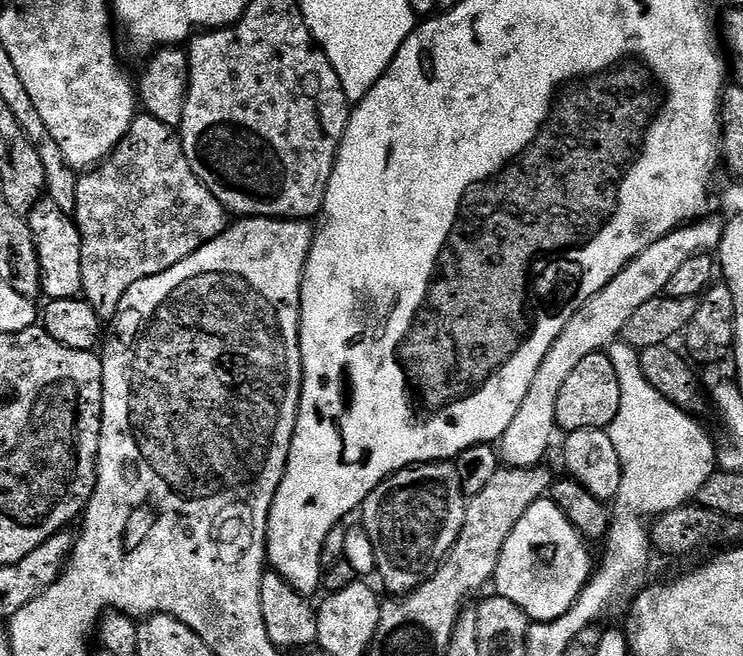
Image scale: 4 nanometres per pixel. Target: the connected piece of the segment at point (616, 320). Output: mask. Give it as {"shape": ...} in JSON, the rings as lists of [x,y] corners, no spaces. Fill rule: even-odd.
{"shape":[[[701,218],[675,228],[658,242],[646,246],[642,254],[638,254],[623,268],[613,280],[606,282],[598,294],[589,298],[582,310],[566,322],[566,330],[558,334],[554,346],[550,346],[550,354],[542,358],[542,366],[538,366],[538,374],[530,382],[530,390],[526,390],[526,398],[522,398],[522,406],[518,406],[518,414],[514,414],[514,422],[506,426],[506,434],[498,442],[498,452],[503,463],[509,468],[535,468],[548,452],[552,444],[552,432],[556,427],[556,406],[558,393],[562,390],[566,378],[590,354],[605,351],[623,333],[626,322],[634,310],[639,310],[644,303],[667,289],[670,277],[690,258],[712,254],[719,249],[720,239],[724,237],[724,224],[721,221]]]}

